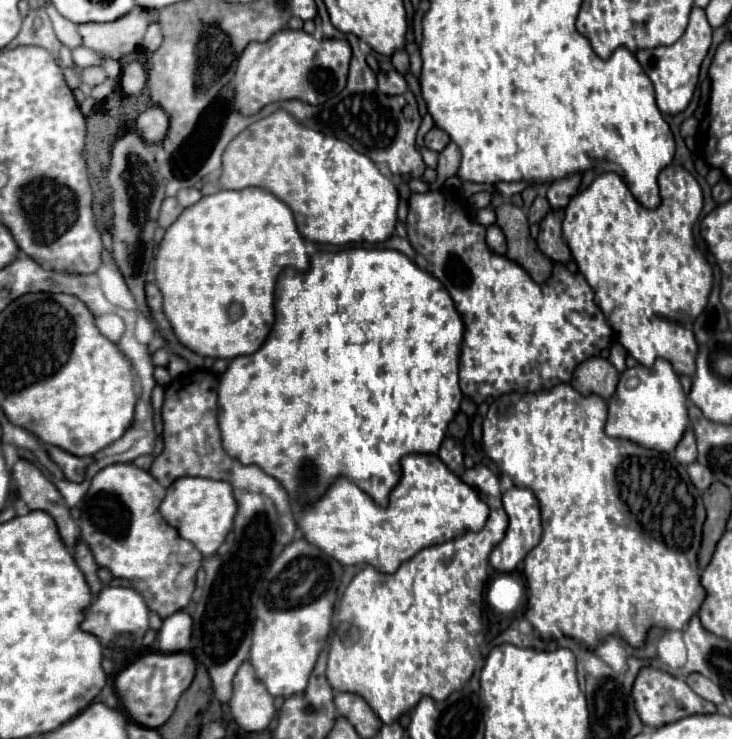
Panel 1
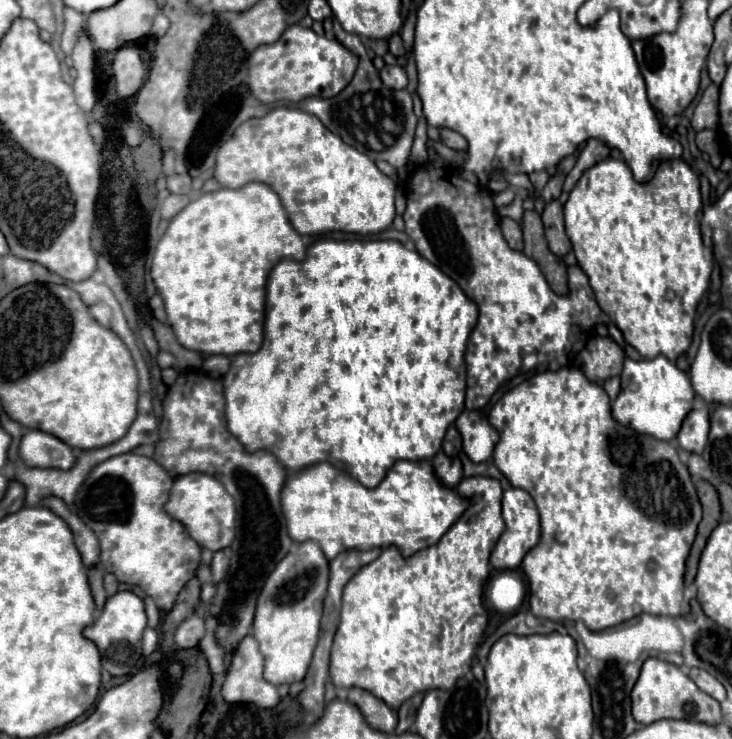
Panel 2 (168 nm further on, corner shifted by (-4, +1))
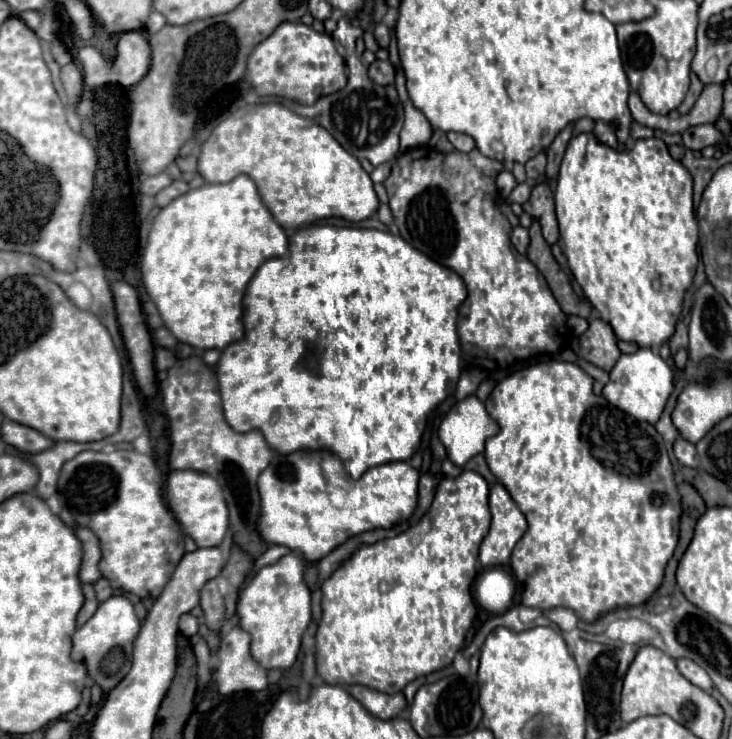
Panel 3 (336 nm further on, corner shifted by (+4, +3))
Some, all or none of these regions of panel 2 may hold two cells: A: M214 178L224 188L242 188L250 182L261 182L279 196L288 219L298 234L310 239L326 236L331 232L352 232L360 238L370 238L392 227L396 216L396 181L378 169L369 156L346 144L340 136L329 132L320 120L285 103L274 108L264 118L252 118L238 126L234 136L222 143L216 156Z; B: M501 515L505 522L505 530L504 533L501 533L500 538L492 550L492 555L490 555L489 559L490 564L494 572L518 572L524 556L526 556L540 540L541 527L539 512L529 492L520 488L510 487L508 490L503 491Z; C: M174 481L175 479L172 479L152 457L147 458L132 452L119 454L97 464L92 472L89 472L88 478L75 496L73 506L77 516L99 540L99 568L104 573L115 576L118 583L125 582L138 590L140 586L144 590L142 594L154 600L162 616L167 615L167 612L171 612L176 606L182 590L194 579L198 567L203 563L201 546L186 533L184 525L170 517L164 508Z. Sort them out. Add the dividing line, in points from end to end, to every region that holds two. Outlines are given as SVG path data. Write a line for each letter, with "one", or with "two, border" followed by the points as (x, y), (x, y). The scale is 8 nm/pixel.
A: one
B: one
C: one

